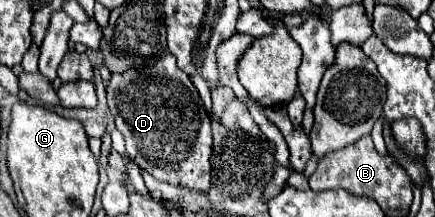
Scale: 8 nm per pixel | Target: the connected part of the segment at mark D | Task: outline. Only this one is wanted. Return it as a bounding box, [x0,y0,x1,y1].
[107,52,211,190]

